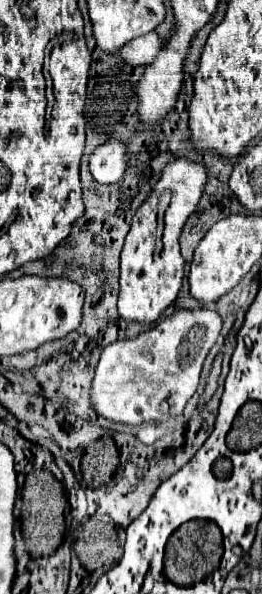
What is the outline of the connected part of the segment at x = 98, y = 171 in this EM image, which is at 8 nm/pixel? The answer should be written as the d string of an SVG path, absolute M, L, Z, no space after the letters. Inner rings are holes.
M108 137L90 155L90 173L98 183L116 183L128 169L128 143L118 137Z

